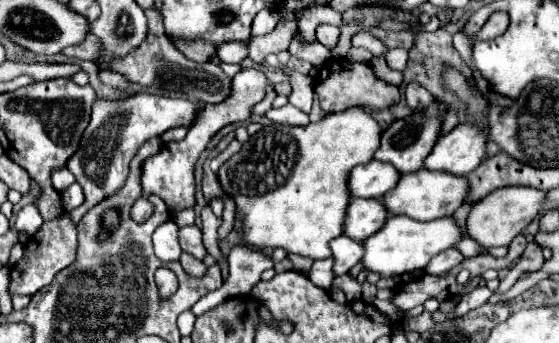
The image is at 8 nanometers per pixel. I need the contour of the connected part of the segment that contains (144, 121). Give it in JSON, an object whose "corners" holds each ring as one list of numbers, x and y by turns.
{"corners":[[136,94,120,102,96,100,96,104,92,106,92,120,84,130,80,146,76,154,72,154,72,158,66,162,66,168,76,176,78,184,86,194,86,204,70,210,68,218,72,218,72,222,76,220,78,224,90,206,114,194,124,184,128,176,128,164,136,154,136,150,140,148,140,144,144,144,144,140,150,140,152,136,160,136,168,128,182,124,190,126,196,116,196,110,198,104,192,104,188,100,154,94]]}

